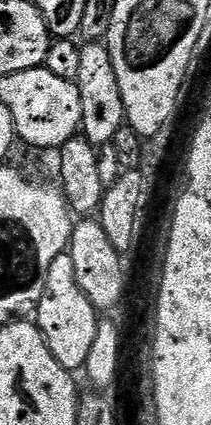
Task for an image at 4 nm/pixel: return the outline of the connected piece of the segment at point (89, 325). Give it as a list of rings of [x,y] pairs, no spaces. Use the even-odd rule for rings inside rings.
[[[63,253],[56,257],[56,261],[52,261],[52,269],[48,269],[48,285],[44,289],[44,297],[36,308],[37,315],[36,326],[41,331],[52,357],[60,361],[65,371],[81,372],[88,361],[92,343],[97,337],[100,315],[80,289],[76,281],[76,265],[72,265],[69,253]]]

